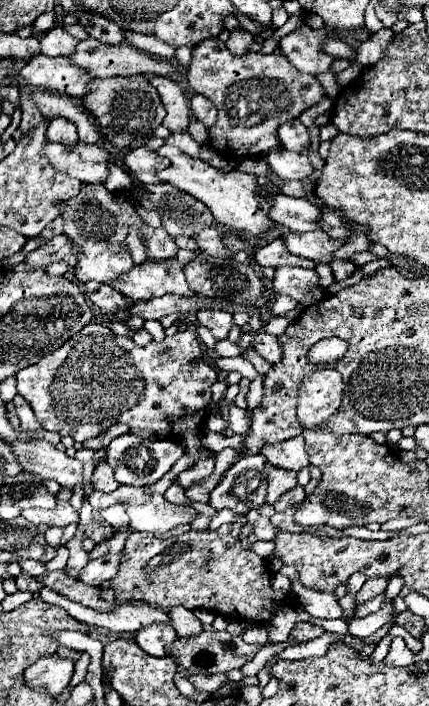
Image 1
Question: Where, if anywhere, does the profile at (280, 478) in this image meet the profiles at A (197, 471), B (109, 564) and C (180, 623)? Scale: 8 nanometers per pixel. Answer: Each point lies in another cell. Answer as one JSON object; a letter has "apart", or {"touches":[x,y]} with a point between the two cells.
{"A":"apart","B":"apart","C":"apart"}

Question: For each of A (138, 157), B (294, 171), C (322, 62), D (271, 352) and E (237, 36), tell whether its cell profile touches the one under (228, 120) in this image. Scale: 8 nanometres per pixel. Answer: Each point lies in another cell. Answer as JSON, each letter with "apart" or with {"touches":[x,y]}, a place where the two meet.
{"A":"apart","B":{"touches":[271,149]},"C":{"touches":[296,67]},"D":"apart","E":{"touches":[232,53]}}

